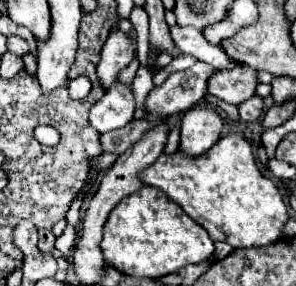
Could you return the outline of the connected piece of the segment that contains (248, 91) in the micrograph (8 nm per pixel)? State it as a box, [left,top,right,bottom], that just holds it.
[208,64,258,106]

